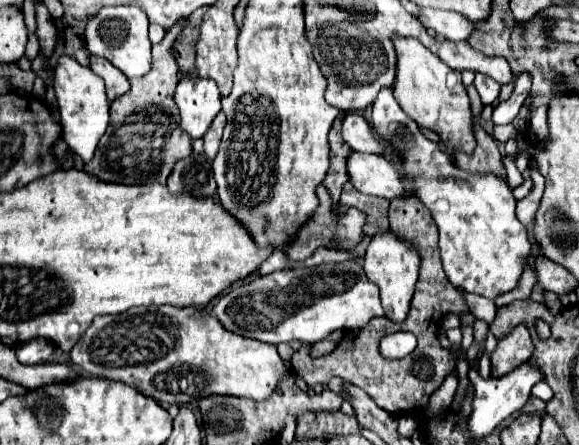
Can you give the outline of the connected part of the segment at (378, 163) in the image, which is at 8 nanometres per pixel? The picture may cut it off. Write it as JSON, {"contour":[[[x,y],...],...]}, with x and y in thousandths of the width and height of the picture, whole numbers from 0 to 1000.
{"contour":[[[606,342],[599,355],[603,404],[623,436],[658,440],[658,445],[686,445],[696,440],[696,413],[686,382],[651,346]]]}

